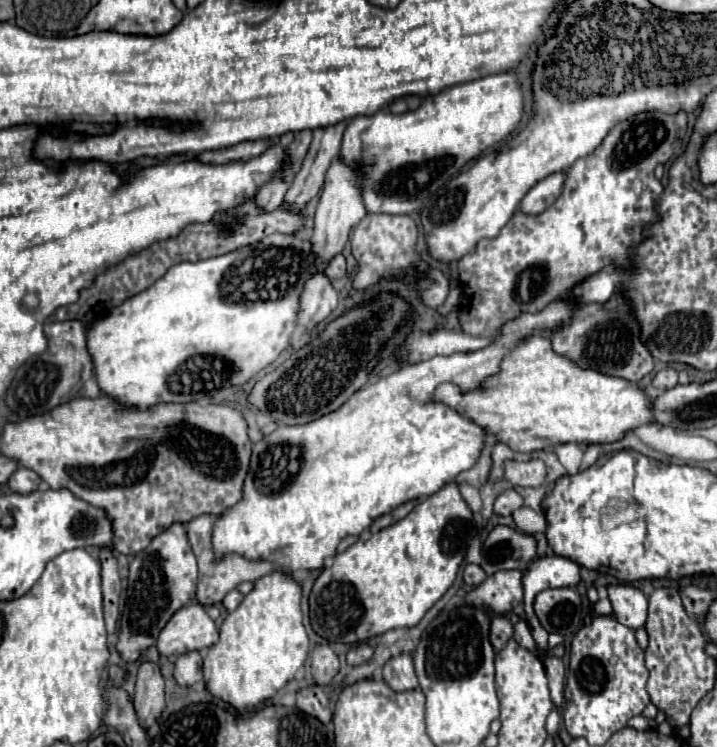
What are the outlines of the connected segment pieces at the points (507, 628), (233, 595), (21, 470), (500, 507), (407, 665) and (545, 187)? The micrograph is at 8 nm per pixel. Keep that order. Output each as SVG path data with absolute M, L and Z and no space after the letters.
M494 615L492 617L492 629L490 629L490 641L494 643L494 649L500 651L506 647L506 643L514 637L514 627L510 623L510 619L502 617L502 615Z
M234 589L234 591L230 591L226 597L224 597L224 607L228 609L228 611L234 611L240 603L242 603L242 599L244 599L244 595L238 591L238 589Z
M18 467L18 469L14 471L14 475L8 479L8 485L10 485L10 489L12 489L14 493L26 495L26 493L36 491L36 489L40 487L40 481L42 481L42 479L40 479L34 471L30 471L30 469L26 469L26 467Z
M514 489L504 491L494 501L494 513L498 513L498 515L512 515L512 511L516 511L520 507L522 507L522 497Z
M404 653L398 657L392 657L386 665L384 665L384 681L390 689L402 693L402 691L412 691L418 687L418 679L414 673L414 665L412 665L412 655Z
M560 171L560 173L552 173L548 175L546 179L538 181L528 193L526 197L522 199L520 203L520 211L526 211L530 215L536 215L536 213L542 213L546 207L550 207L558 195L562 193L564 189L564 181L566 181L566 173Z

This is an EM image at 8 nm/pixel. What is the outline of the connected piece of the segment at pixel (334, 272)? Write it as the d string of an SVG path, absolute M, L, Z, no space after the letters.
M338 255L338 257L334 257L332 263L328 265L326 275L328 275L330 279L336 279L336 277L342 277L344 273L346 273L346 261L344 261L342 255Z

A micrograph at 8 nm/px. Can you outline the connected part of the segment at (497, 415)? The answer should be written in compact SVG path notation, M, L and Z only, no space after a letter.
M542 335L524 337L510 353L502 357L500 371L496 375L486 377L478 389L462 391L454 383L442 383L436 387L432 401L450 405L450 409L480 425L486 435L494 435L500 443L506 443L510 449L526 453L560 443L612 443L622 439L626 431L644 423L652 423L652 399L646 397L636 383L618 377L608 377L598 371L584 371L580 367L574 367L574 363L570 363L566 357L554 355L550 341Z

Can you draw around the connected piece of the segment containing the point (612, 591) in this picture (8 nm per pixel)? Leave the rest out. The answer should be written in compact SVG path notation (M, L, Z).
M610 585L608 597L614 607L614 617L630 627L630 629L642 629L646 625L648 617L648 597L632 585Z

